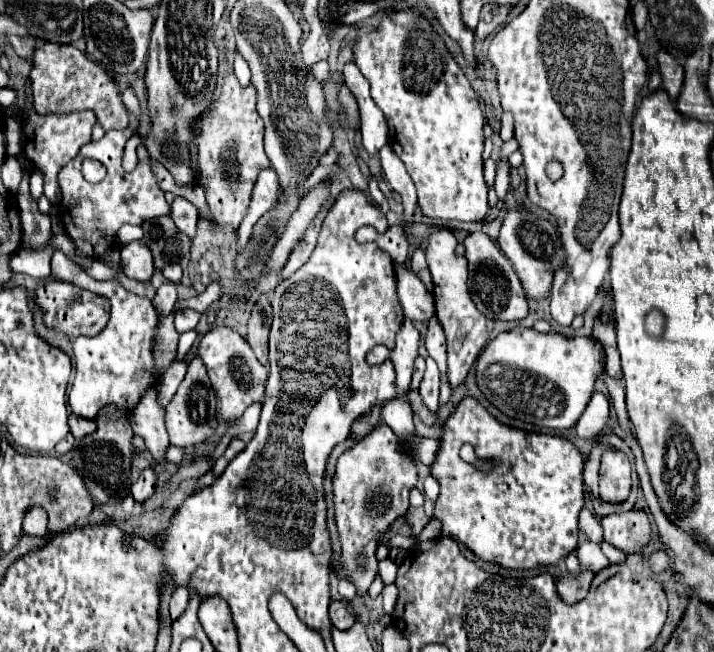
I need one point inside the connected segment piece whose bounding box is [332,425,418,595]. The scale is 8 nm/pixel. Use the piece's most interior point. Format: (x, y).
(372, 482)

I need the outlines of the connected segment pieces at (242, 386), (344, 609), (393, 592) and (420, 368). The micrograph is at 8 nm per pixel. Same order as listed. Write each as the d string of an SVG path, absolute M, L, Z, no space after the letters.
M228 327L210 329L200 341L200 357L208 369L208 377L212 381L214 393L220 401L220 413L224 419L238 419L246 411L248 405L262 401L264 385L268 377L268 367L258 363L256 355L248 347L246 339L242 339L236 331Z
M332 601L330 603L330 621L340 629L340 631L348 631L352 627L352 623L356 621L354 613L352 613L352 605L346 601Z
M386 585L384 591L382 591L382 597L384 597L384 609L386 609L386 613L392 615L394 605L396 605L396 597L398 597L398 589L394 585Z
M420 353L416 359L414 359L414 373L412 373L412 391L418 389L420 381L422 381L422 375L424 375L424 355Z

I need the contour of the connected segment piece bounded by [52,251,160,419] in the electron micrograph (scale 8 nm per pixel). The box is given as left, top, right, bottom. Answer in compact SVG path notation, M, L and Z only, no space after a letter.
M54 251L54 255L52 255L52 275L56 279L76 283L80 289L92 291L92 293L96 293L100 297L106 297L110 301L110 321L108 321L108 325L94 337L76 337L74 339L72 347L74 347L76 373L74 373L74 381L72 381L72 387L70 387L70 393L68 393L68 405L70 405L72 413L80 415L84 419L96 419L106 405L114 405L118 413L130 415L134 411L134 407L138 405L140 397L150 387L156 387L156 383L160 381L158 369L154 365L154 339L156 339L156 327L158 327L158 313L156 313L152 301L126 291L116 279L98 281L98 279L90 277L86 271L72 271L72 261L62 251Z

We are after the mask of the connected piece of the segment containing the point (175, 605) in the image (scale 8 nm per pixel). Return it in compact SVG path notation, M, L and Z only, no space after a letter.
M180 585L180 587L174 589L172 599L170 599L170 617L172 617L172 621L178 619L184 613L184 609L188 605L188 599L190 599L190 589L186 585Z

